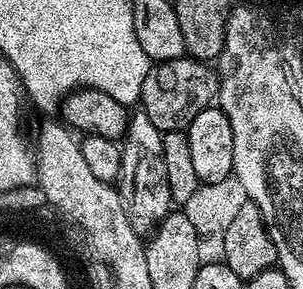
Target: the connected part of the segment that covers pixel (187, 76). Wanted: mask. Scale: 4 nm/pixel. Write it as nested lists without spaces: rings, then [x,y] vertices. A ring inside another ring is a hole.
[[[184,56],[168,62],[156,62],[151,67],[149,76],[145,76],[145,84],[139,93],[142,113],[153,120],[153,124],[161,131],[182,130],[186,131],[189,124],[193,124],[193,116],[205,107],[212,105],[219,96],[219,75],[206,62],[198,62],[196,58]]]

